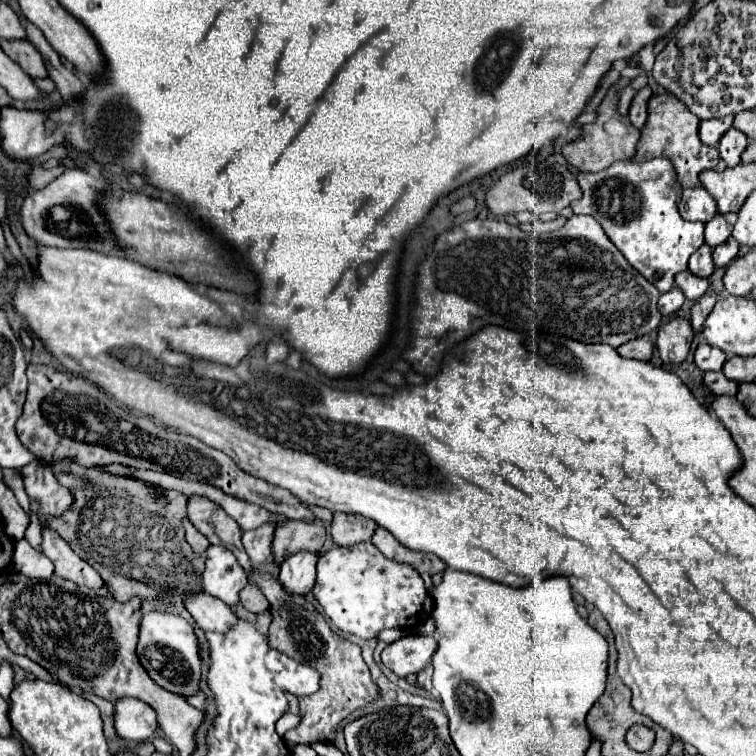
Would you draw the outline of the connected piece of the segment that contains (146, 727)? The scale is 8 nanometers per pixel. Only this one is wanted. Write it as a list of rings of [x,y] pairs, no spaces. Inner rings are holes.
[[[120,698],[114,702],[114,728],[124,740],[146,742],[158,728],[156,712],[142,700]]]

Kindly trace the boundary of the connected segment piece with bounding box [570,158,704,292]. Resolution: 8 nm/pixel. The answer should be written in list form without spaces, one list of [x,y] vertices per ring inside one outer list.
[[[664,158],[648,162],[614,162],[602,172],[580,172],[578,184],[584,196],[572,202],[574,214],[590,214],[604,228],[624,258],[660,292],[668,292],[674,276],[688,270],[688,258],[704,244],[704,224],[686,222],[678,212],[682,186]]]

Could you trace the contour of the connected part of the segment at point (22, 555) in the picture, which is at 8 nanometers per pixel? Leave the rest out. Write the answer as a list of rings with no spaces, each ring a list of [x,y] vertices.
[[[26,540],[16,542],[12,568],[20,574],[28,574],[32,578],[42,578],[42,580],[48,580],[54,574],[54,564],[44,554],[36,552]]]

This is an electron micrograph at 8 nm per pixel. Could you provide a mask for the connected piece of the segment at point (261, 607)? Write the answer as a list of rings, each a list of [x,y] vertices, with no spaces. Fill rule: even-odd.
[[[246,584],[246,586],[242,588],[242,592],[240,592],[240,602],[242,602],[242,606],[244,606],[248,612],[252,612],[252,614],[260,614],[260,612],[264,612],[264,610],[270,608],[270,604],[268,604],[268,600],[264,598],[262,590],[260,590],[258,586],[252,586],[252,584]]]

